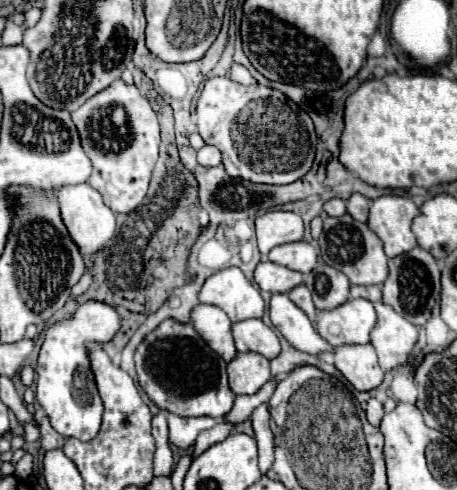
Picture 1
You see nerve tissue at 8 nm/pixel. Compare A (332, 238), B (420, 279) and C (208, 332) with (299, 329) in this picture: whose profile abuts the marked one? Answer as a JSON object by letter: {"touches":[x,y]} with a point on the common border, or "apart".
{"A":"apart","B":"apart","C":"apart"}

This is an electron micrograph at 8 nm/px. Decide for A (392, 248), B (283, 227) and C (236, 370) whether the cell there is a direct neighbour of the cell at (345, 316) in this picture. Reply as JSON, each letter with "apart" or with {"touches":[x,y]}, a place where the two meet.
{"A":"apart","B":"apart","C":"apart"}

